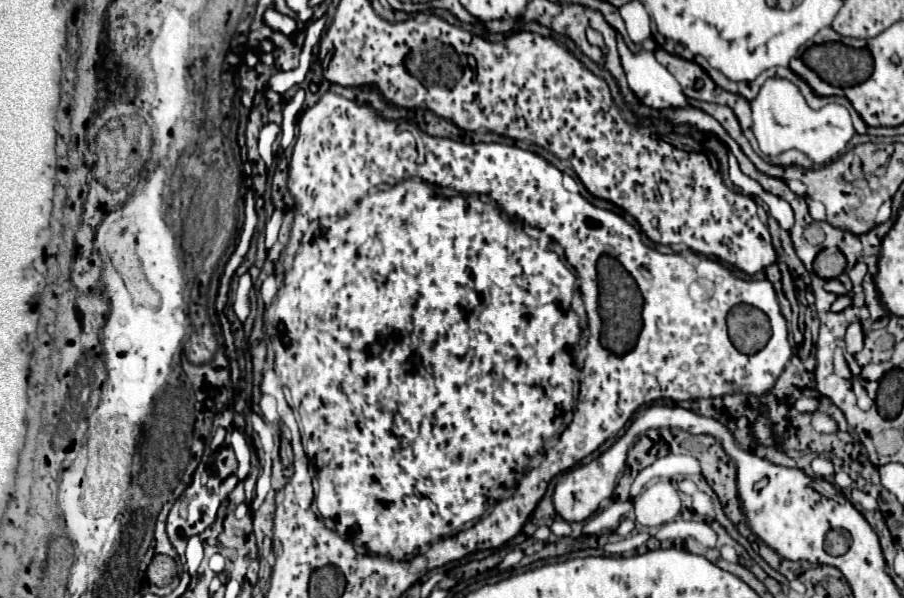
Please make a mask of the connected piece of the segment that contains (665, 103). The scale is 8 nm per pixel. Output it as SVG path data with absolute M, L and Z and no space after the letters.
M621 36L617 38L617 46L629 88L641 104L653 110L689 108L687 96L683 94L683 88L675 76L665 66L661 66L651 52L643 50L639 54L631 54Z

